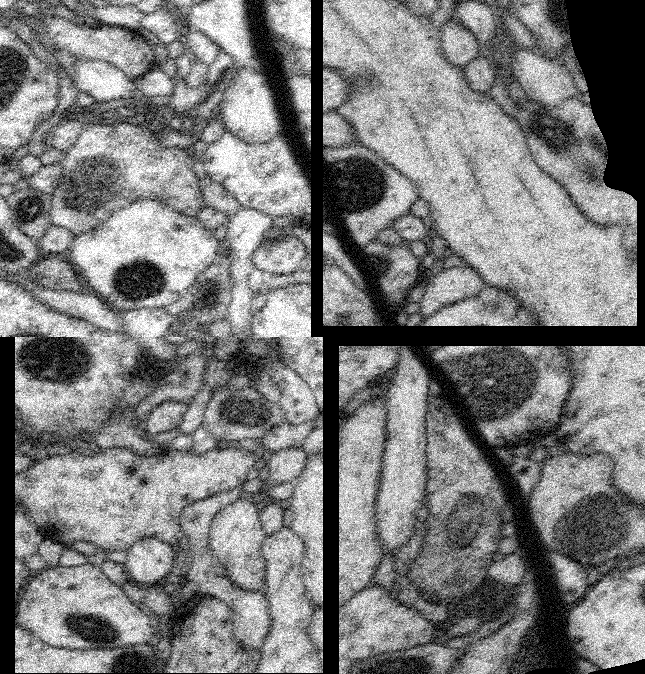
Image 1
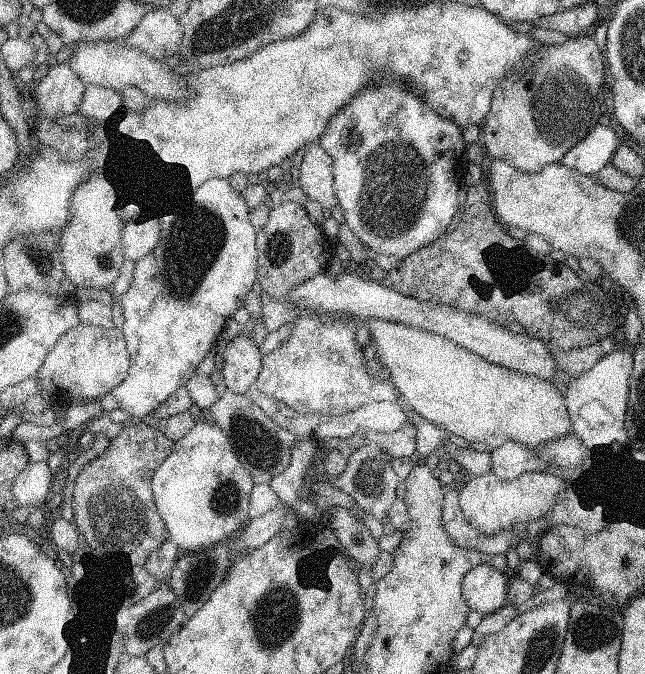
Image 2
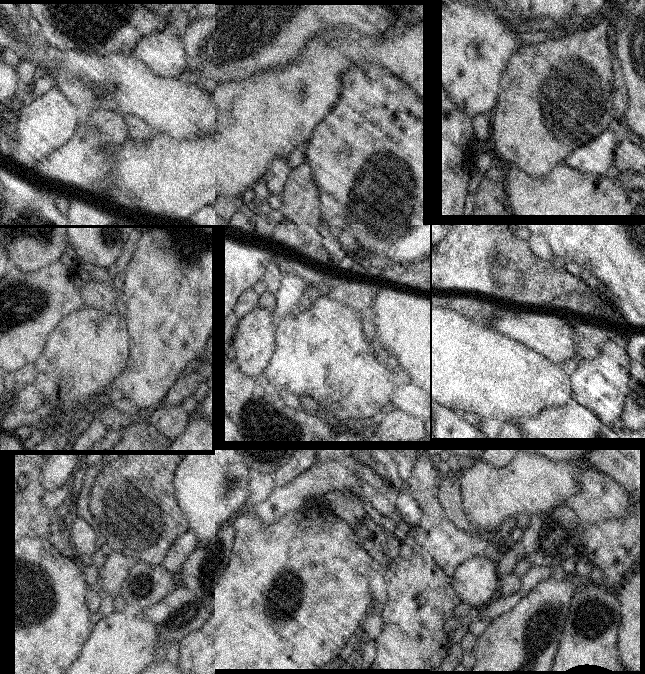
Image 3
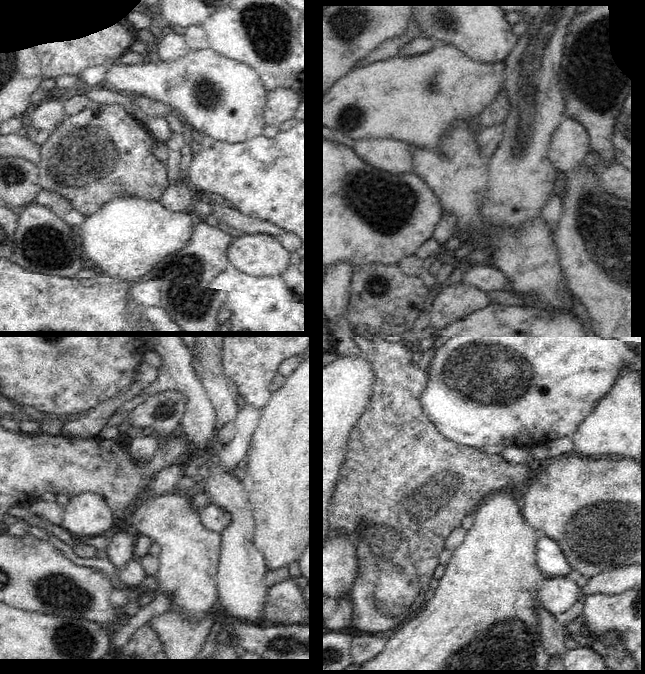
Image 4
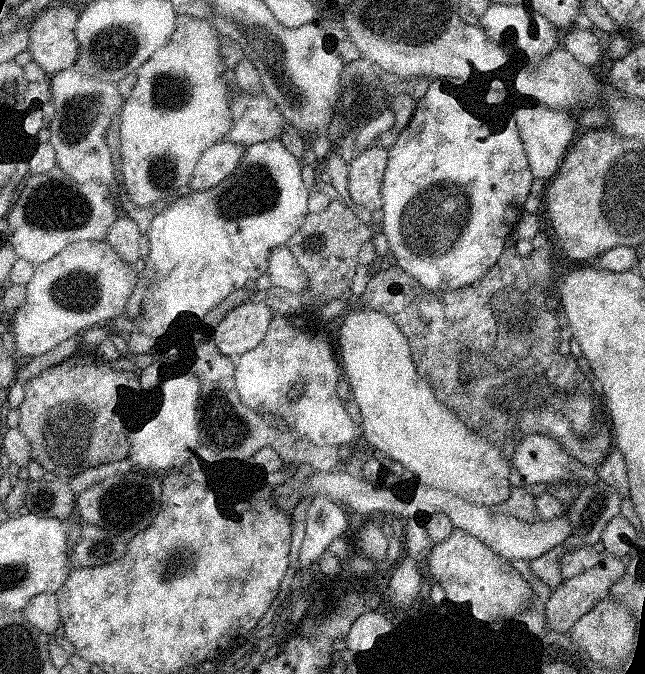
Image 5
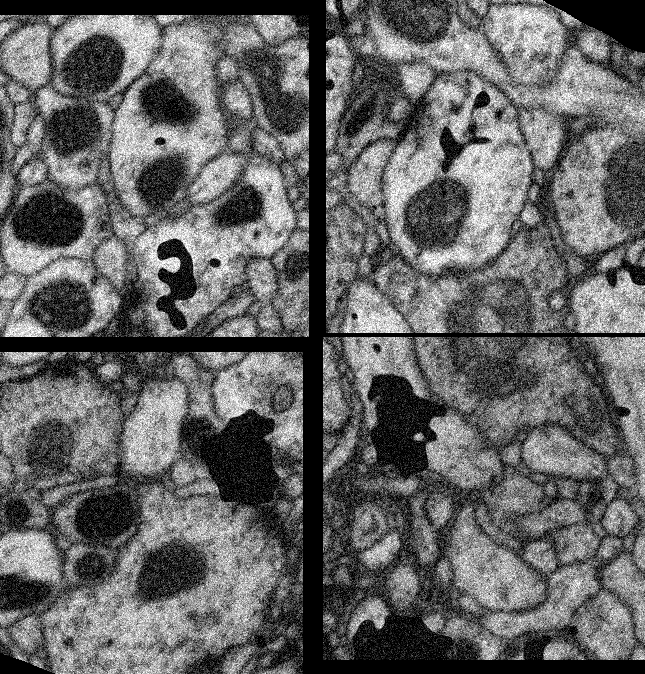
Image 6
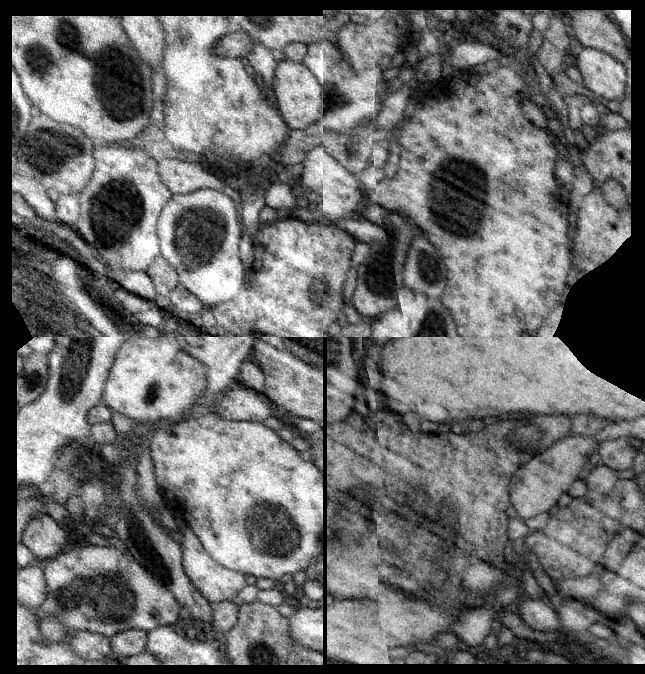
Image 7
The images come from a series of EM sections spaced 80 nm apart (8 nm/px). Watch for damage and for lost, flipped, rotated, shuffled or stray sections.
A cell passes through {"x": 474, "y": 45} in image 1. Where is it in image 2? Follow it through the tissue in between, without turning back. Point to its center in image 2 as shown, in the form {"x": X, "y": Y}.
{"x": 105, "y": 104}

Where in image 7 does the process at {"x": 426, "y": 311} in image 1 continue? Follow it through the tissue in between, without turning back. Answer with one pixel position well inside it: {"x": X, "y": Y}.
{"x": 218, "y": 584}

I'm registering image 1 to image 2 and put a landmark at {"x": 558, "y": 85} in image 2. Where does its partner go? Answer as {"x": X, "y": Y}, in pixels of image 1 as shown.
{"x": 624, "y": 513}

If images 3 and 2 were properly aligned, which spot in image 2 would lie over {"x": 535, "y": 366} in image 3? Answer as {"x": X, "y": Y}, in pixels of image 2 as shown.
{"x": 529, "y": 393}

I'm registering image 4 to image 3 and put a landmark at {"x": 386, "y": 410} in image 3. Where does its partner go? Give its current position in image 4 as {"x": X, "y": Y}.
{"x": 236, "y": 387}

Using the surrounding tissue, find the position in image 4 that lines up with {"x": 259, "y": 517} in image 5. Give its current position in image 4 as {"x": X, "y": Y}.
{"x": 131, "y": 357}

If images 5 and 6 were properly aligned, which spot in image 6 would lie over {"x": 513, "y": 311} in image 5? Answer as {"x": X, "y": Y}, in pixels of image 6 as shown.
{"x": 516, "y": 306}

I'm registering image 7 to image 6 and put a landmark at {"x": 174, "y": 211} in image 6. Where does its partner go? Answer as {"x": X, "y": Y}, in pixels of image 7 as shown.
{"x": 154, "y": 98}

